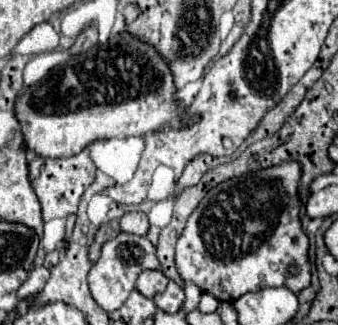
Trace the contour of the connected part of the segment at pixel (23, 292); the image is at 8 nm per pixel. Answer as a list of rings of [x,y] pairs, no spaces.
[[[44,266],[34,268],[34,270],[30,272],[28,280],[18,288],[18,298],[28,298],[28,296],[34,296],[36,292],[40,292],[42,286],[46,284],[48,276],[50,276],[50,270],[48,270],[48,268],[44,268]]]

